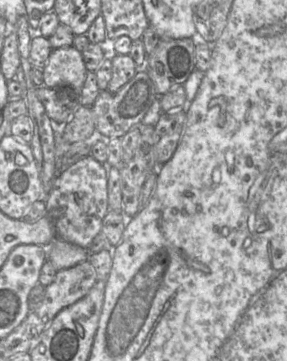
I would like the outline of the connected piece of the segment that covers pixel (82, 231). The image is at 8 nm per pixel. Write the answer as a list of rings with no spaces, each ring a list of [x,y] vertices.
[[[90,155],[58,173],[45,201],[45,216],[54,227],[55,240],[88,248],[94,237],[101,232],[103,218],[109,211],[107,173],[108,166]]]

